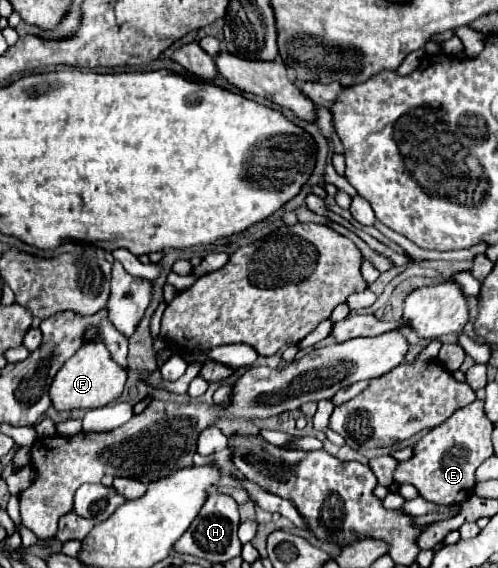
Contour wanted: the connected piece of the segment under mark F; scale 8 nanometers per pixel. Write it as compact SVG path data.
M88 343L82 345L74 357L70 357L62 369L56 373L50 385L50 401L56 411L72 411L72 409L96 409L112 403L120 397L124 383L128 379L128 371L114 363L110 351L104 343Z

